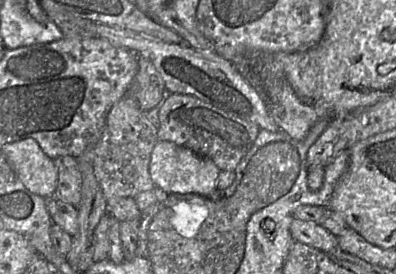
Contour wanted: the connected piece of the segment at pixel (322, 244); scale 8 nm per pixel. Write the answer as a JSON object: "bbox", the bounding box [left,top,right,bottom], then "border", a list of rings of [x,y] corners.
{"bbox":[290,217,339,255],"border":[[[294,217],[290,231],[294,241],[310,245],[328,255],[339,248],[337,236],[324,228],[321,223]]]}

